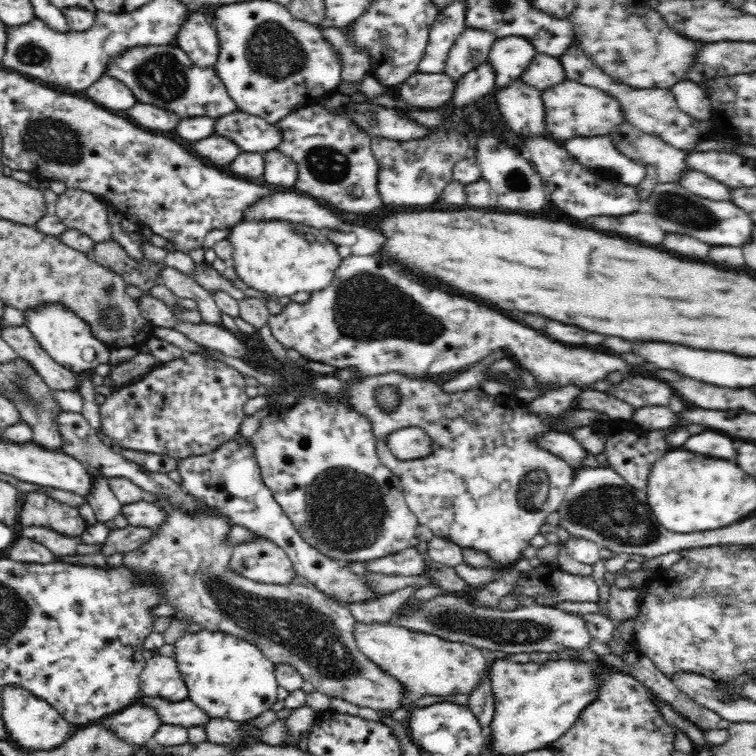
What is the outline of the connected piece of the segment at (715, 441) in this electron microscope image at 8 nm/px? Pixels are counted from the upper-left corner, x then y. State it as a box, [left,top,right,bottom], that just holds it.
[682,432,736,460]

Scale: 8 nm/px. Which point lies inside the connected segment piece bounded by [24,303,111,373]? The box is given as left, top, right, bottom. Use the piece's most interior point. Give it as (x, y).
(68, 339)

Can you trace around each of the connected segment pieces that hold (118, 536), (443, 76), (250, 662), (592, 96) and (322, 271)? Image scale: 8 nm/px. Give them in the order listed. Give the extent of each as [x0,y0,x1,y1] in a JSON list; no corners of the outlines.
[[99,525,156,557],[396,71,457,109],[174,630,278,724],[541,79,626,142],[228,220,341,298]]

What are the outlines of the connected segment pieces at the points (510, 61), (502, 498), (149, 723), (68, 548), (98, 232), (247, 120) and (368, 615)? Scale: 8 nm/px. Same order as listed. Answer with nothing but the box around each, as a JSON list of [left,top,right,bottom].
[[487,36,539,89],[343,372,576,567],[95,702,164,745],[22,526,82,560],[54,189,113,243],[215,111,282,152],[348,587,416,624]]

